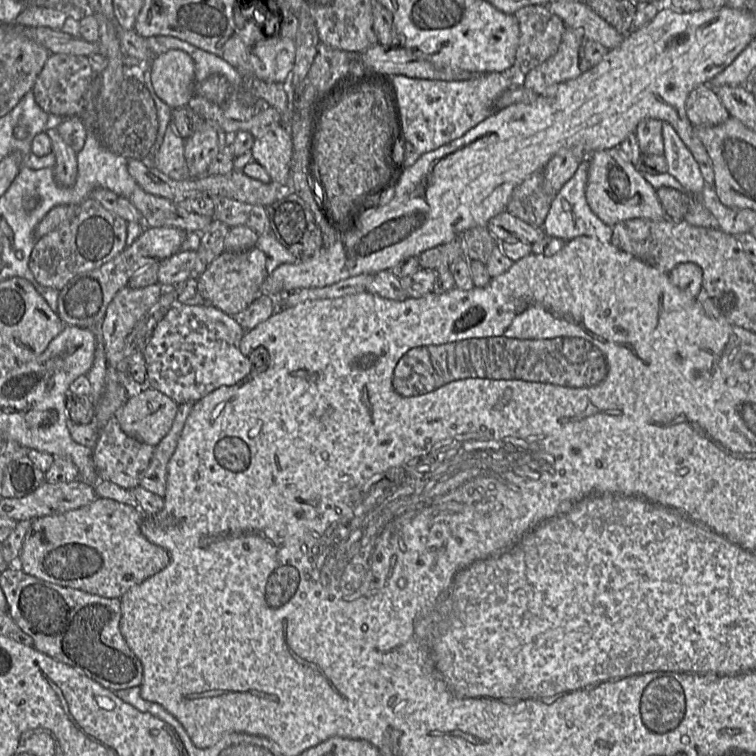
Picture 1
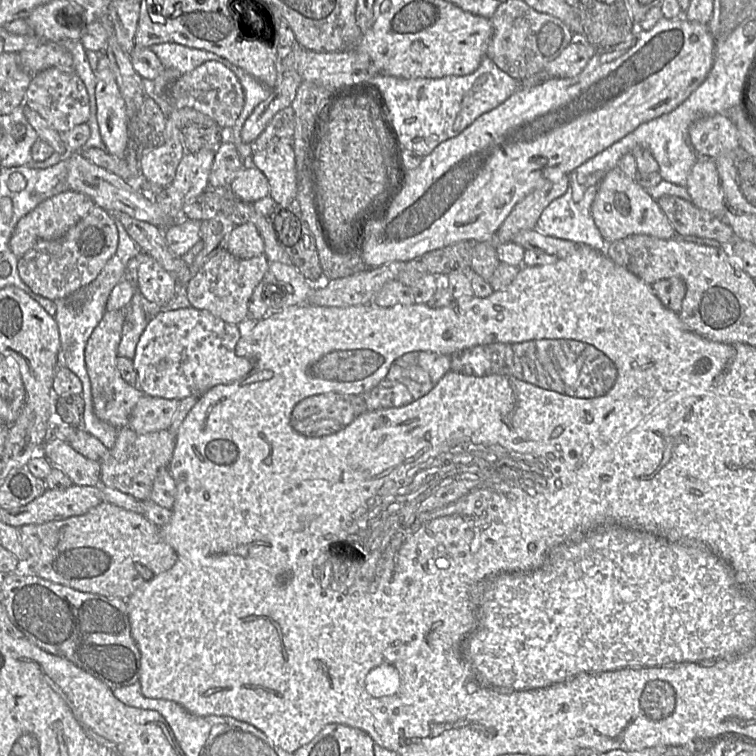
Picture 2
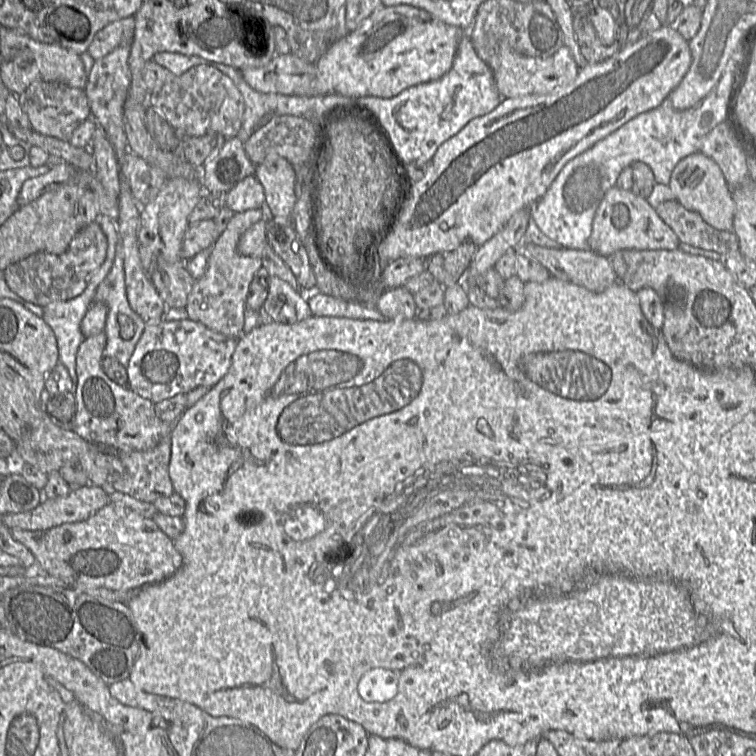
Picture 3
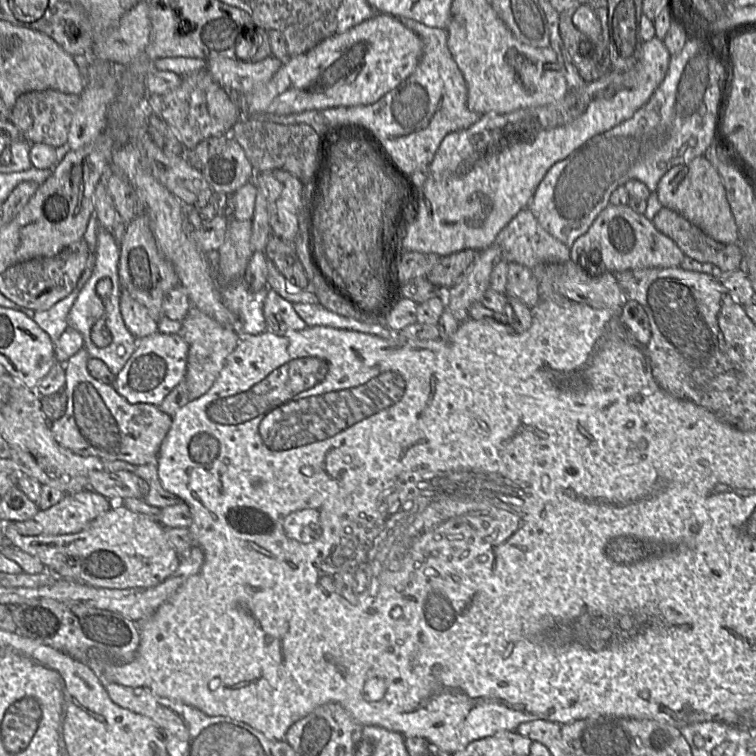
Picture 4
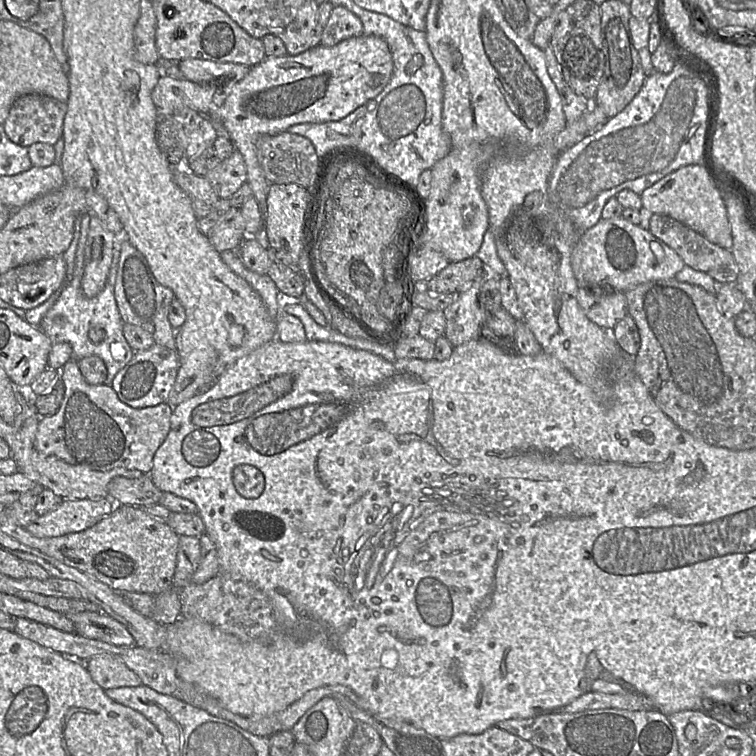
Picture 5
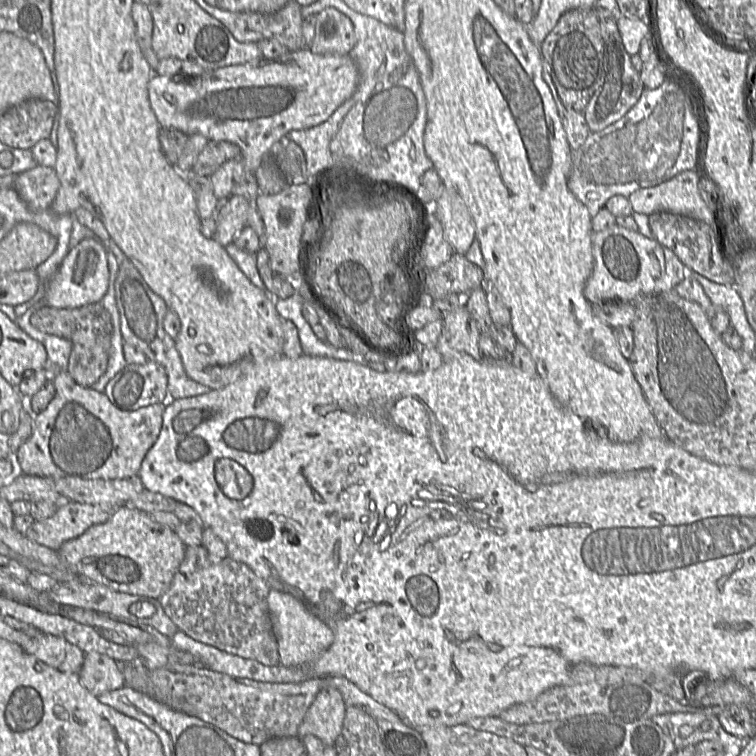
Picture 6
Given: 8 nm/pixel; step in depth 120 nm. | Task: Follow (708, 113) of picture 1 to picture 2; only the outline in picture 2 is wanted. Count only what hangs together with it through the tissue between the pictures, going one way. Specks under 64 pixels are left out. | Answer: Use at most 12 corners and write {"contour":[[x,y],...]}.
{"contour":[[726,113],[696,120],[689,143],[712,160],[740,147]]}

